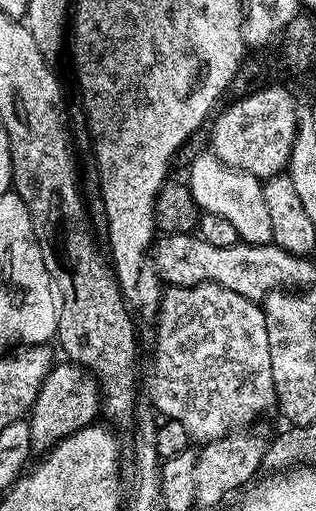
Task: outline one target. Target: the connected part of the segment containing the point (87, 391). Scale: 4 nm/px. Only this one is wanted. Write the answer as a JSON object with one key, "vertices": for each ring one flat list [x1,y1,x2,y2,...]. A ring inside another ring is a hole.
{"vertices":[[55,364,51,372,48,373,48,378,44,381,40,394,36,397,36,402,32,404,30,416,27,418,32,447,36,451,40,451,40,449,42,451,52,450,60,441,82,431,87,425,93,424,97,420,96,412,99,414,102,409,102,394,96,378,80,365,63,364]]}

